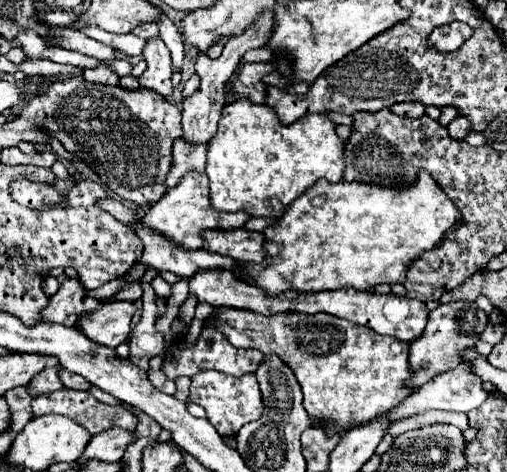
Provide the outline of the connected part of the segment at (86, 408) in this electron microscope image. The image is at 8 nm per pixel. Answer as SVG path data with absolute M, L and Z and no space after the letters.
M65 387L59 389L59 391L53 391L53 393L45 393L45 395L35 397L33 399L33 413L35 413L35 417L47 415L47 413L65 415L65 417L77 421L79 425L83 425L91 435L107 431L109 427L121 427L121 429L127 429L127 431L135 431L135 425L137 425L137 417L131 411L127 411L125 407L111 407L111 405L105 405L105 403L97 401L87 391L73 391L73 389L65 389Z

